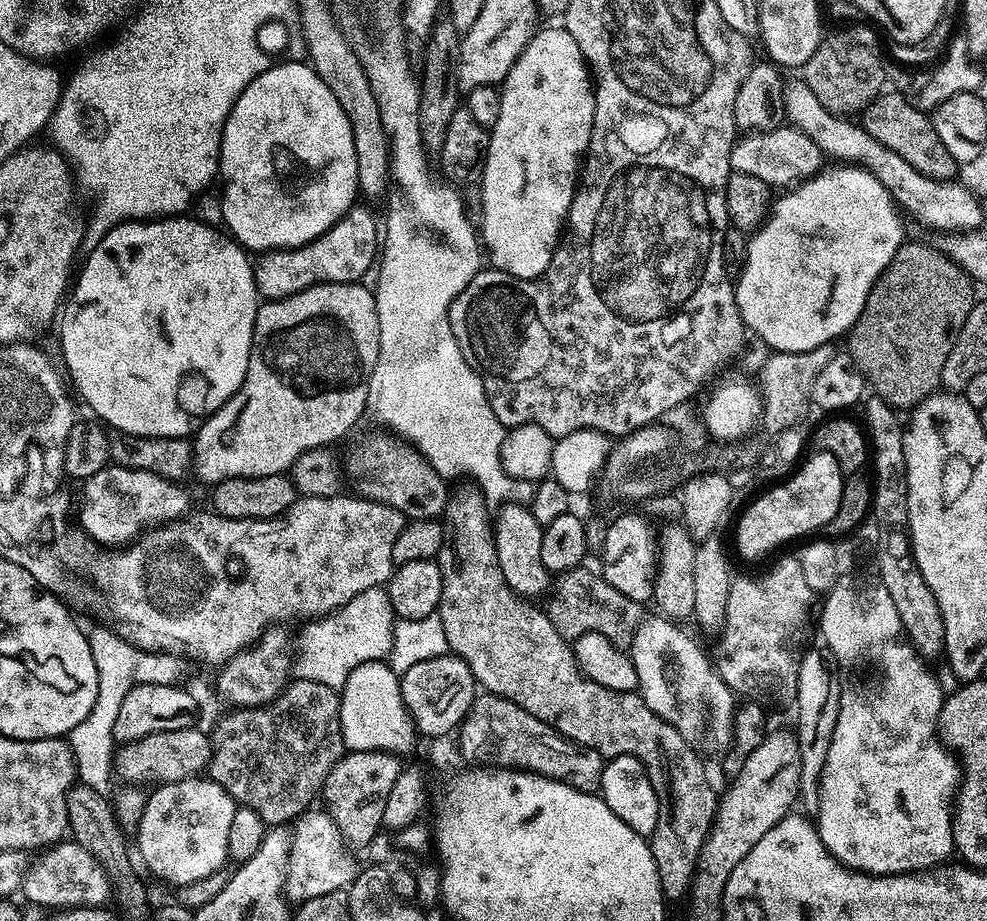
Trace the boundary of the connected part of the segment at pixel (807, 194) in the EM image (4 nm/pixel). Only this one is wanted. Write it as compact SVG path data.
M834 166L838 168L825 167L814 176L799 181L795 186L789 187L785 196L780 196L771 201L768 214L764 217L764 223L755 229L747 237L746 247L743 249L744 265L740 268L740 277L737 275L734 280L736 290L736 305L740 311L740 317L745 329L752 332L757 341L763 344L765 349L772 352L805 352L814 350L814 346L831 344L839 341L845 334L852 331L856 325L858 314L862 314L862 306L866 306L866 298L874 286L874 282L886 270L886 266L894 258L894 254L905 243L904 224L900 221L901 213L898 205L893 200L891 193L883 186L882 182L872 172L861 166Z

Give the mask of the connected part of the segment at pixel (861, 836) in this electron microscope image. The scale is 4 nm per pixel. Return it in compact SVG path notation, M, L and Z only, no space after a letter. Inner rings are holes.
M855 574L843 575L832 589L830 589L823 597L824 609L820 612L820 632L824 635L824 640L828 643L827 651L830 653L831 659L834 661L834 671L838 677L838 683L840 686L840 701L838 702L838 722L834 722L834 734L830 738L830 754L826 754L826 766L822 770L822 778L820 779L820 810L815 813L814 820L818 825L818 831L822 842L826 846L826 850L830 853L834 859L839 860L844 867L851 869L856 873L863 873L869 876L902 876L905 874L919 874L935 868L941 867L945 863L944 860L949 855L953 855L954 849L952 846L952 814L954 811L954 805L956 803L956 795L960 790L962 783L962 765L955 755L949 749L944 747L943 740L938 735L938 718L940 717L940 711L944 705L944 697L946 695L946 688L940 685L940 680L927 668L925 657L921 656L912 644L908 640L908 637L904 635L904 627L902 622L898 618L898 610L894 607L894 602L890 599L890 594L886 590L886 586L882 586L879 579L871 578L872 580L859 580Z

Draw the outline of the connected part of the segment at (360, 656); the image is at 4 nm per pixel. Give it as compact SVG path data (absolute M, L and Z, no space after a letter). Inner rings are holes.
M383 587L362 590L350 602L346 602L336 611L313 619L298 634L298 659L294 672L301 680L322 682L337 690L343 688L346 678L358 666L375 660L383 661L392 650L392 631L397 622L392 611L392 603ZM300 640L300 648L299 648Z

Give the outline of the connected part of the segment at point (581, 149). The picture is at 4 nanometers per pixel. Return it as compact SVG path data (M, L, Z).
M562 26L541 27L508 71L500 88L500 97L502 111L498 113L498 122L490 129L488 157L482 177L482 244L491 267L510 274L515 280L533 280L550 266L566 227L572 197L576 195L582 157L588 151L592 137L596 105L594 80L582 50L578 50L578 42L570 38L568 31Z

